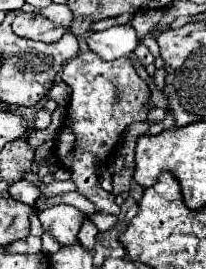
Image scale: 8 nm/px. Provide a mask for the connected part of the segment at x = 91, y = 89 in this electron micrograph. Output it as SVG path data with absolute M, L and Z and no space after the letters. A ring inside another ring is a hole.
M92 51L70 59L62 71L62 81L72 89L72 93L66 123L56 137L56 157L60 165L70 171L70 181L76 185L76 191L94 203L96 213L118 215L120 205L114 201L114 195L100 187L98 163L106 163L108 155L116 151L116 145L120 143L126 127L136 121L146 121L150 89L138 77L128 57L104 61ZM116 89L122 93L120 101L116 101Z

